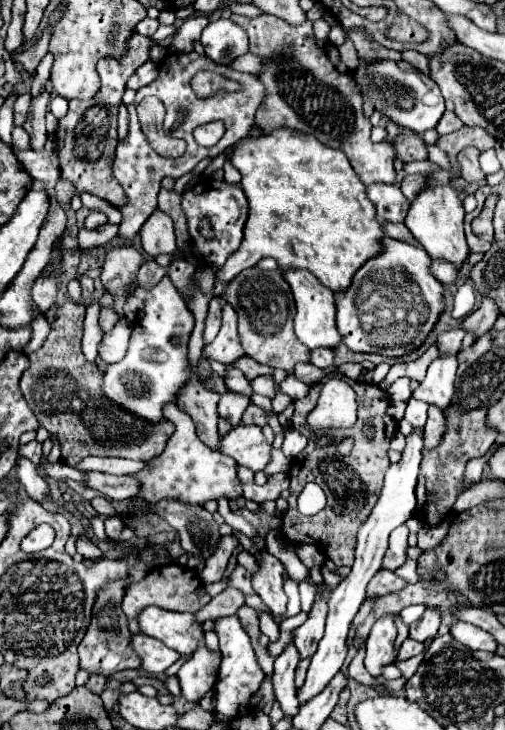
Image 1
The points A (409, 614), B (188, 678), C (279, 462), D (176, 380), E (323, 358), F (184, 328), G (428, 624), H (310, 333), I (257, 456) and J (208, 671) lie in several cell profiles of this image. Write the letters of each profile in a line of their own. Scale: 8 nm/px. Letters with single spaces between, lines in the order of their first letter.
A
B J
C
D F
E
G
H
I

